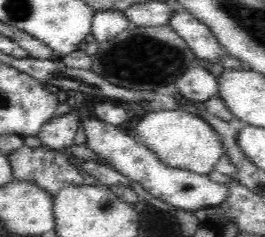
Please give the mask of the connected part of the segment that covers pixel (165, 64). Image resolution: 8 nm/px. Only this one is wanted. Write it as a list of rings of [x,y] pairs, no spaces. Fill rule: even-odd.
[[[169,23],[158,27],[129,25],[116,37],[100,42],[96,54],[91,58],[91,70],[96,75],[102,75],[114,85],[130,87],[134,91],[154,91],[158,87],[166,87],[197,65],[197,57]]]

